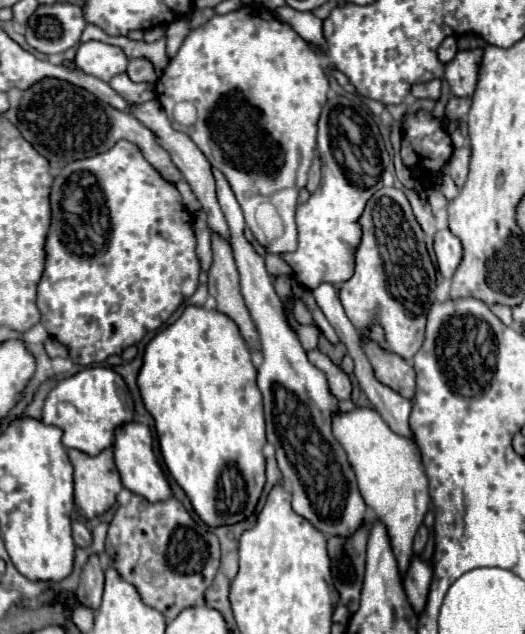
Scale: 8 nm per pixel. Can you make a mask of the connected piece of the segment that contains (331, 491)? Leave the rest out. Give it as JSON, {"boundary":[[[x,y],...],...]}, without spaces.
{"boundary":[[[213,170],[213,174],[217,180],[219,206],[229,226],[229,242],[239,272],[241,294],[259,332],[263,364],[259,366],[257,386],[265,404],[267,440],[275,448],[277,466],[293,494],[293,510],[309,520],[325,538],[353,536],[353,532],[365,522],[367,504],[357,488],[353,468],[331,432],[331,422],[339,412],[339,402],[329,390],[327,376],[307,360],[307,352],[289,328],[281,308],[281,298],[265,270],[265,262],[243,234],[245,218],[231,186],[219,170]]]}

